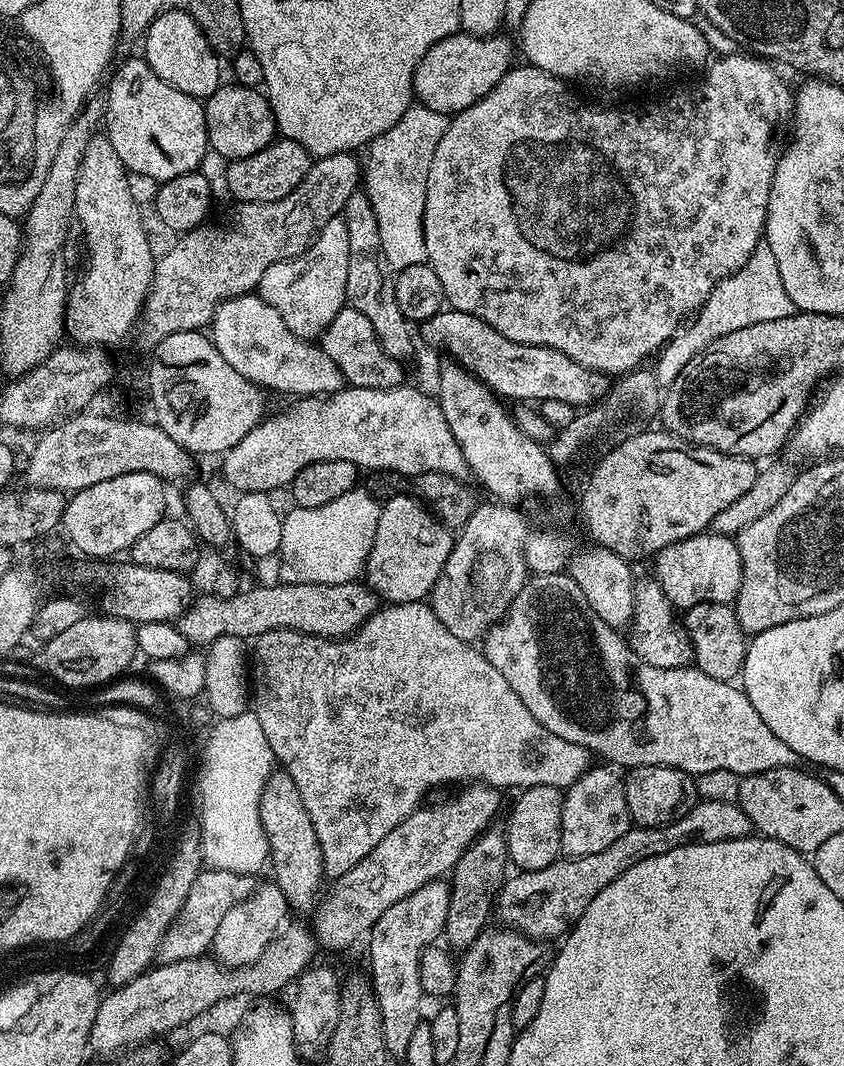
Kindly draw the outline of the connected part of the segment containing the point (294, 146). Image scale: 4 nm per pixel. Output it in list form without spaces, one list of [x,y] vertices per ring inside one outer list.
[[[277,138],[270,146],[258,150],[258,154],[250,154],[241,160],[233,160],[227,165],[224,180],[228,183],[228,192],[240,204],[261,204],[262,202],[278,202],[293,192],[306,178],[311,170],[314,158],[302,146],[293,140]]]

